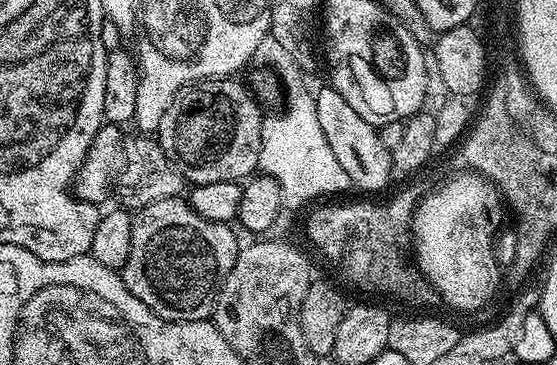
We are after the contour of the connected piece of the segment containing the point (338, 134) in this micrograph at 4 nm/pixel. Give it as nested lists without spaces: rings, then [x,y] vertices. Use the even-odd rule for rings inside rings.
[[[325,86],[324,89],[321,90],[319,93],[318,91],[315,93],[314,96],[315,102],[316,102],[316,113],[318,114],[318,126],[322,126],[322,134],[326,134],[326,143],[330,146],[330,151],[333,152],[334,158],[338,158],[338,163],[342,165],[342,170],[346,170],[346,174],[353,182],[353,185],[358,189],[361,188],[361,193],[364,194],[380,194],[383,192],[380,192],[383,190],[384,187],[388,184],[388,179],[391,178],[391,176],[394,176],[394,169],[392,167],[392,153],[386,146],[382,146],[382,138],[380,137],[380,133],[378,131],[377,125],[371,124],[370,122],[366,122],[366,118],[362,118],[362,114],[358,114],[358,110],[354,110],[350,106],[350,102],[346,102],[346,98],[342,98],[340,96],[340,91],[338,89],[331,87],[331,86]]]

